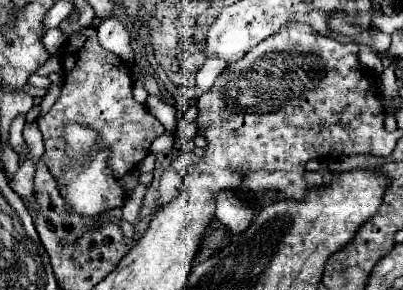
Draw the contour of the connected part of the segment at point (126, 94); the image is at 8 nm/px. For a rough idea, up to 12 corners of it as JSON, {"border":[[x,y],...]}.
{"border":[[94,27],[66,39],[62,95],[38,119],[60,181],[68,123],[96,131],[120,179],[164,127]]}

